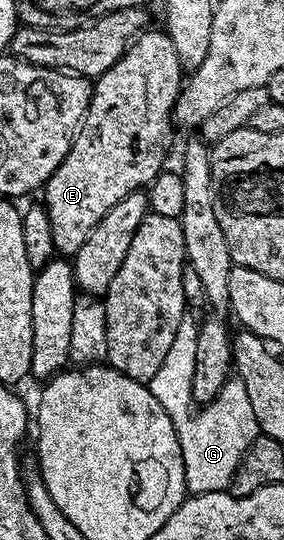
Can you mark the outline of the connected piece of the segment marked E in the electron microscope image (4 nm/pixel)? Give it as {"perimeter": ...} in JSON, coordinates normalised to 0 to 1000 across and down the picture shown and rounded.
{"perimeter":[[[521,54],[504,59],[468,78],[465,85],[437,96],[437,104],[394,122],[394,126],[366,139],[349,141],[331,154],[331,174],[317,189],[310,189],[310,207],[296,213],[296,226],[282,230],[278,243],[254,261],[254,272],[239,278],[239,287],[204,306],[204,313],[169,337],[148,348],[148,381],[169,391],[176,402],[176,431],[190,439],[190,454],[201,467],[225,476],[261,476],[275,469],[275,461],[289,461],[289,446],[303,446],[303,439],[317,439],[317,424],[331,424],[331,417],[345,417],[345,409],[359,409],[359,402],[373,402],[373,394],[387,394],[387,387],[401,380],[415,380],[415,372],[430,372],[430,365],[444,365],[461,354],[489,354],[518,348],[535,333],[581,315],[577,285],[592,280],[592,270],[606,265],[606,235],[613,237],[613,200],[623,183],[634,181],[641,167],[641,126],[627,113],[627,98],[613,98],[613,76],[599,76],[599,69],[574,57],[535,57]]]}

